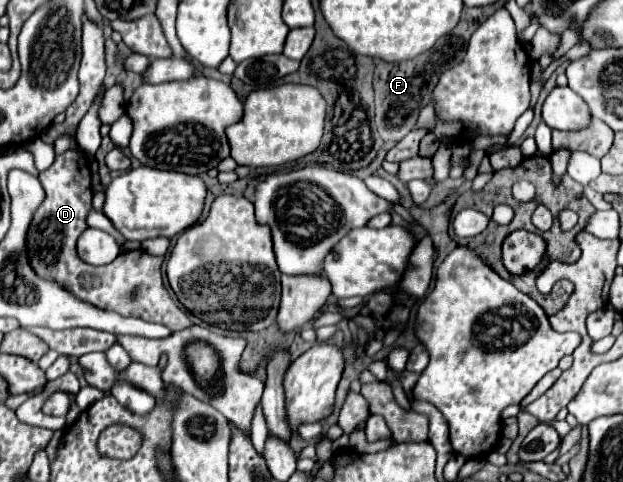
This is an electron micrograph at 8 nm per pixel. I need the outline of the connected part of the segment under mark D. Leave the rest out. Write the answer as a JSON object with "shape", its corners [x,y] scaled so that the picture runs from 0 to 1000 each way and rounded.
{"shape":[[[111,307],[88,328],[82,349],[63,361],[72,390],[72,415],[53,448],[47,473],[43,515],[50,523],[50,548],[69,577],[95,581],[124,618],[146,627],[165,643],[188,647],[194,656],[226,660],[233,668],[252,668],[274,685],[307,676],[307,664],[274,622],[258,568],[262,531],[242,531],[233,519],[204,519],[169,552],[136,548],[124,531],[124,494],[140,473],[140,448],[149,432],[146,411],[146,349],[143,332],[130,320],[130,307]]]}

